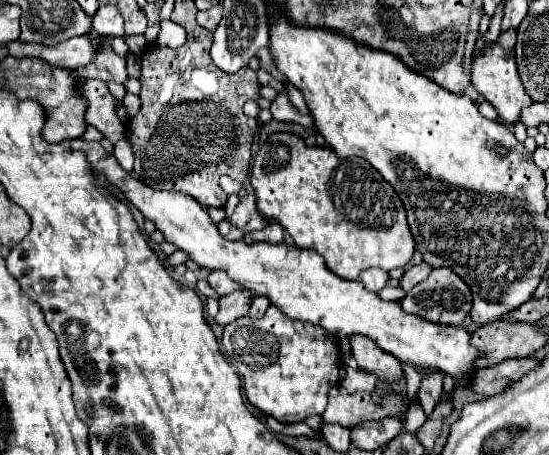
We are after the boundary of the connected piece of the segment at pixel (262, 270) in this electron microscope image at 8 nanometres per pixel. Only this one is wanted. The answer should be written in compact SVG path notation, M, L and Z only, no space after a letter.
M73 139L71 149L83 151L91 165L95 177L107 177L111 185L115 185L141 213L145 219L155 223L167 243L173 243L177 249L185 251L191 261L195 261L201 269L221 269L233 281L243 285L253 295L265 295L275 307L279 307L285 315L309 321L327 329L329 333L341 337L347 335L367 335L371 337L383 351L395 355L401 363L417 365L423 369L449 373L453 379L469 377L473 369L473 361L479 357L479 351L469 343L469 333L463 327L437 325L427 323L417 315L409 315L401 309L399 303L381 301L375 293L367 291L359 281L345 281L333 275L321 255L313 249L299 249L287 243L271 245L271 243L253 243L247 245L243 241L227 241L217 231L217 225L209 219L207 211L191 199L191 195L179 191L157 191L143 185L139 179L133 179L119 165L113 165L109 175L107 169L101 169L101 161L109 157L109 153L99 143L87 143L83 139Z

